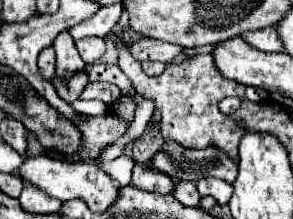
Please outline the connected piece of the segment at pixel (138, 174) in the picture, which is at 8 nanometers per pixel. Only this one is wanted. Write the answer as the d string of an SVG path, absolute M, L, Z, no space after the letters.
M139 164L133 168L131 184L145 192L157 192L157 194L173 194L173 190L175 190L175 182L169 176L157 172L153 168L139 166Z

